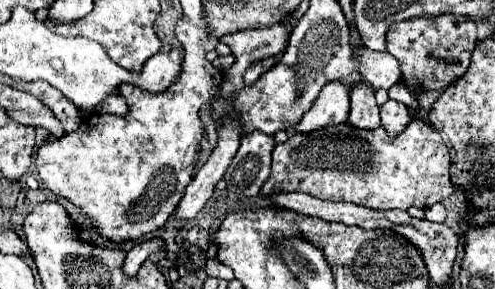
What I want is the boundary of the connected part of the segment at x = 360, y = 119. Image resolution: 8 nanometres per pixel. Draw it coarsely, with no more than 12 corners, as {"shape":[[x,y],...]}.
{"shape":[[359,84],[351,92],[347,122],[363,130],[377,128],[375,92]]}

